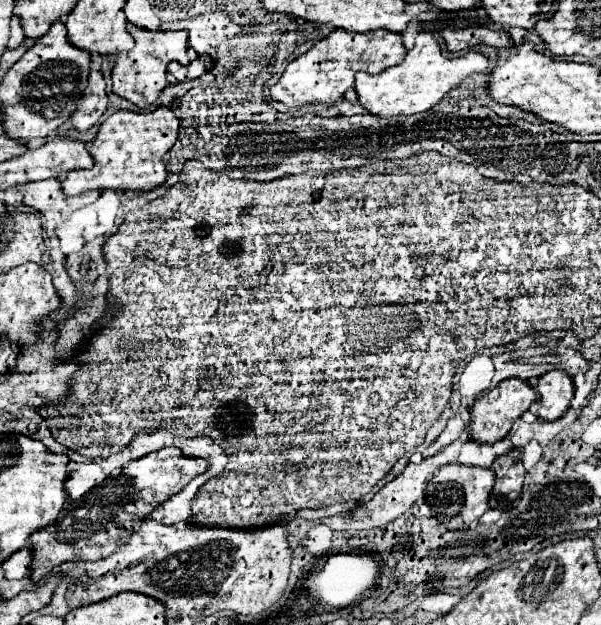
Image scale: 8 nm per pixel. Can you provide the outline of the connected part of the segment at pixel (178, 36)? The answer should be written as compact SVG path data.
M128 24L128 32L136 40L136 46L130 52L120 52L116 54L114 68L112 68L112 92L134 102L138 108L148 108L162 88L168 84L166 82L166 66L170 60L178 60L180 64L188 64L188 32L178 30L178 32L162 32L162 30L146 30L138 28L134 24Z

